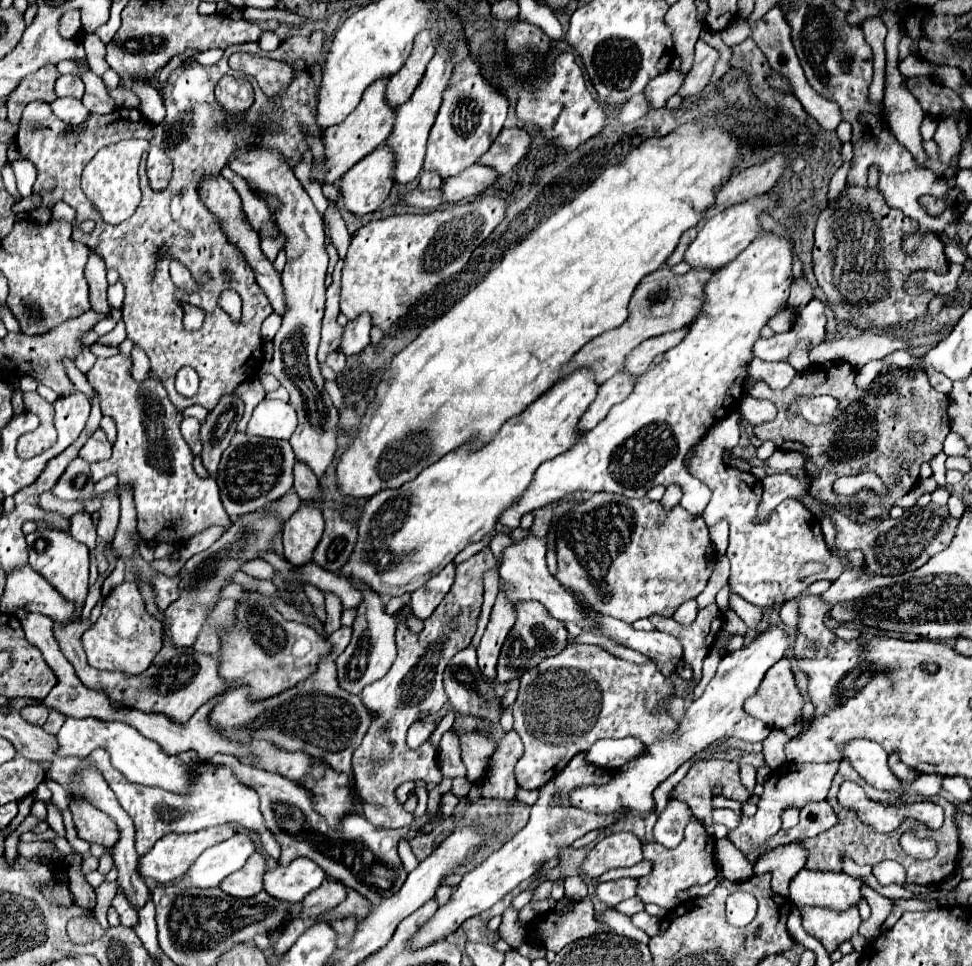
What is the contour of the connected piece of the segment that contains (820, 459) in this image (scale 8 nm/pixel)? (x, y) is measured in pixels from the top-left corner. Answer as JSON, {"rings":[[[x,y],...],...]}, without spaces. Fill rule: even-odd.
{"rings":[[[835,360],[799,372],[783,390],[771,390],[765,382],[757,382],[749,390],[753,398],[773,400],[779,410],[773,422],[755,428],[755,436],[759,440],[773,440],[781,450],[803,452],[809,458],[809,470],[817,470],[817,466],[821,466],[821,474],[809,488],[809,496],[825,506],[835,504],[835,494],[831,492],[835,478],[861,474],[867,470],[877,472],[887,486],[893,486],[893,482],[897,484],[899,480],[897,490],[901,490],[903,496],[917,482],[919,466],[943,450],[943,440],[951,430],[947,416],[949,396],[937,392],[929,384],[929,376],[925,372],[917,370],[917,374],[897,374],[897,382],[893,382],[893,386],[889,386],[889,390],[879,398],[873,396],[871,388],[859,392],[853,378],[855,370],[847,362]],[[805,394],[831,394],[845,402],[845,410],[837,416],[837,422],[833,422],[833,426],[811,426],[803,420],[803,416],[787,414],[791,402]],[[915,432],[925,434],[923,444],[909,440],[909,434]]]}

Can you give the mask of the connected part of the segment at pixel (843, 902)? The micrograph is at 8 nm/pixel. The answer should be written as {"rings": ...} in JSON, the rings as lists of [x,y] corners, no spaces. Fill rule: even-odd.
{"rings":[[[799,870],[791,880],[791,902],[797,908],[819,906],[845,912],[863,900],[863,882],[849,874],[819,874],[815,870]]]}

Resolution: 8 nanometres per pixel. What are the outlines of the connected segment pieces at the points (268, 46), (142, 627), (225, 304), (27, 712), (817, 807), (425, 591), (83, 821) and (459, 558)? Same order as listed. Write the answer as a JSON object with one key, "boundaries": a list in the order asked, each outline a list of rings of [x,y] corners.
{"boundaries":[[[[263,32],[261,38],[259,38],[261,50],[275,50],[279,44],[281,44],[281,40],[279,40],[279,36],[275,32]]],[[[123,582],[111,590],[105,598],[101,616],[97,622],[83,632],[81,636],[83,650],[87,660],[97,670],[119,670],[125,674],[141,674],[151,662],[153,654],[163,646],[163,626],[155,618],[151,618],[141,602],[141,594],[135,582]]],[[[234,290],[223,291],[219,297],[219,306],[225,310],[235,322],[241,317],[242,303],[241,298]]],[[[33,704],[33,706],[25,706],[25,708],[21,710],[21,716],[23,716],[27,722],[35,724],[35,726],[43,726],[43,724],[47,722],[49,708],[47,708],[45,704]]],[[[823,800],[823,802],[809,802],[801,808],[801,820],[795,828],[791,830],[781,830],[771,838],[771,846],[767,848],[775,848],[775,846],[785,846],[791,844],[795,840],[803,840],[803,838],[811,838],[817,836],[825,830],[829,830],[831,826],[837,824],[837,816],[831,810],[831,806]]],[[[447,564],[437,576],[433,576],[425,586],[411,594],[411,608],[417,618],[429,618],[429,614],[439,606],[441,598],[449,592],[455,578],[455,564]]],[[[73,798],[69,808],[79,838],[87,840],[89,844],[95,842],[107,848],[113,846],[113,842],[117,840],[117,826],[107,814],[103,814],[83,798]]],[[[492,530],[487,536],[485,536],[481,541],[470,544],[467,546],[464,550],[462,550],[457,556],[454,558],[455,564],[459,564],[467,559],[469,559],[471,556],[476,554],[477,552],[481,551],[483,548],[487,547],[491,538],[497,534],[495,530]]]]}

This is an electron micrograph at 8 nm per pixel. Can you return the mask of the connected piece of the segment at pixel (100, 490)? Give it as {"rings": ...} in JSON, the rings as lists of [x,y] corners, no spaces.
{"rings":[[[115,475],[107,476],[95,484],[95,492],[98,494],[105,494],[108,491],[115,489],[117,482],[118,480]]]}

